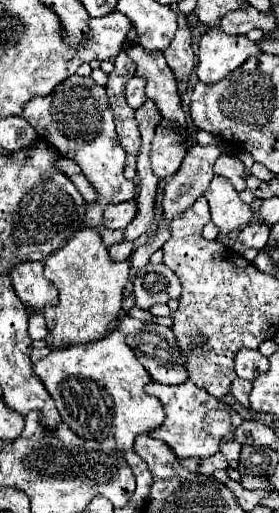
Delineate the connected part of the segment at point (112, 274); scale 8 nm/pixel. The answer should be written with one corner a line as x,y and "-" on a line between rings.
87,228
45,260
45,276
59,290
59,304
43,308
49,330
45,342
51,348
65,348
99,340
101,332
107,332
111,322
117,320
123,304
123,286
129,280
129,262
111,262
101,236

